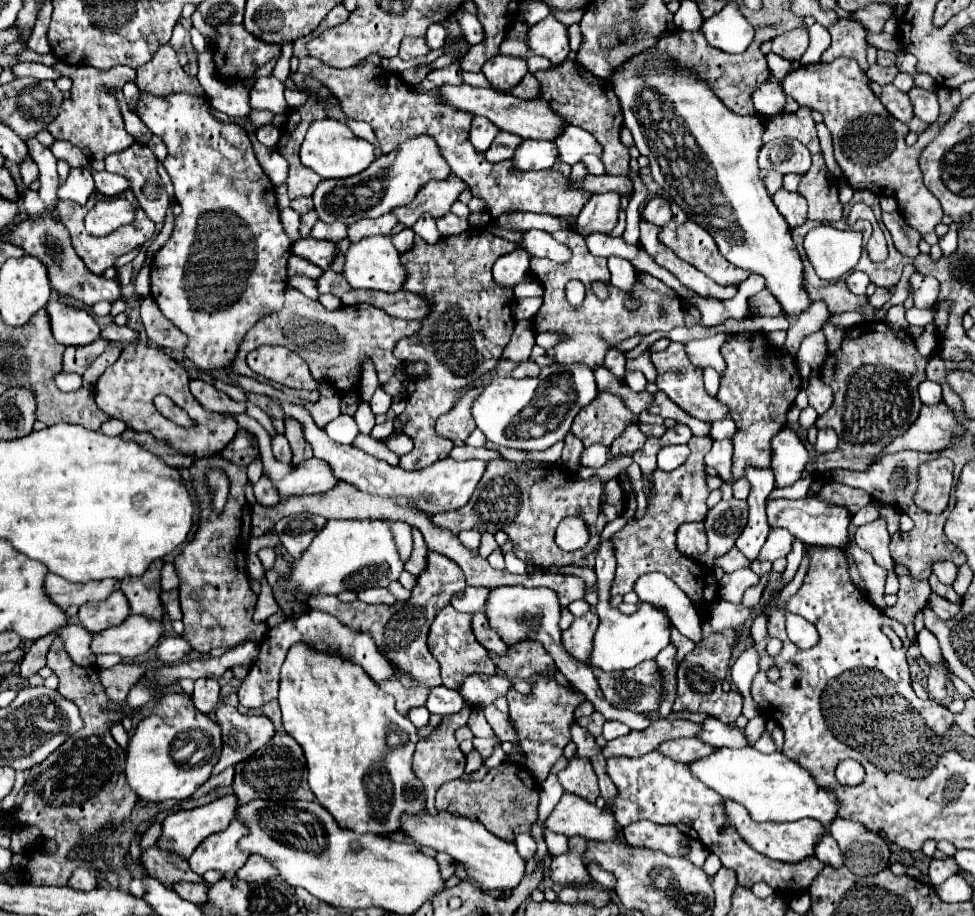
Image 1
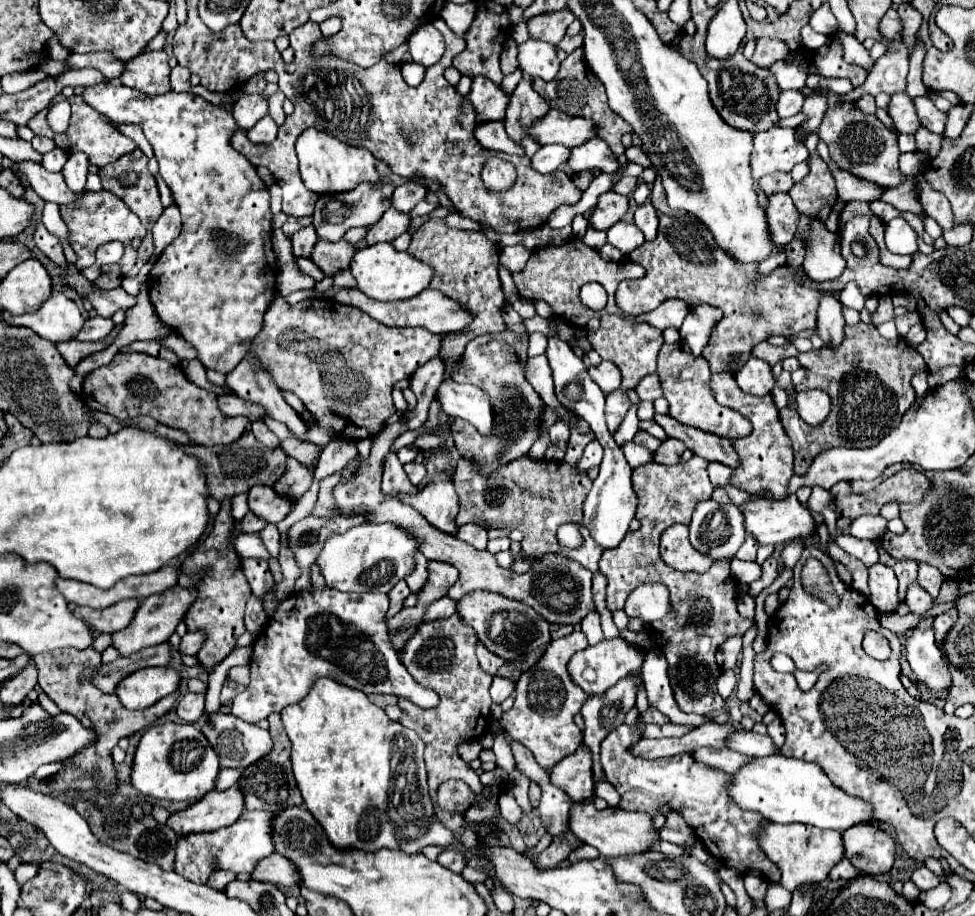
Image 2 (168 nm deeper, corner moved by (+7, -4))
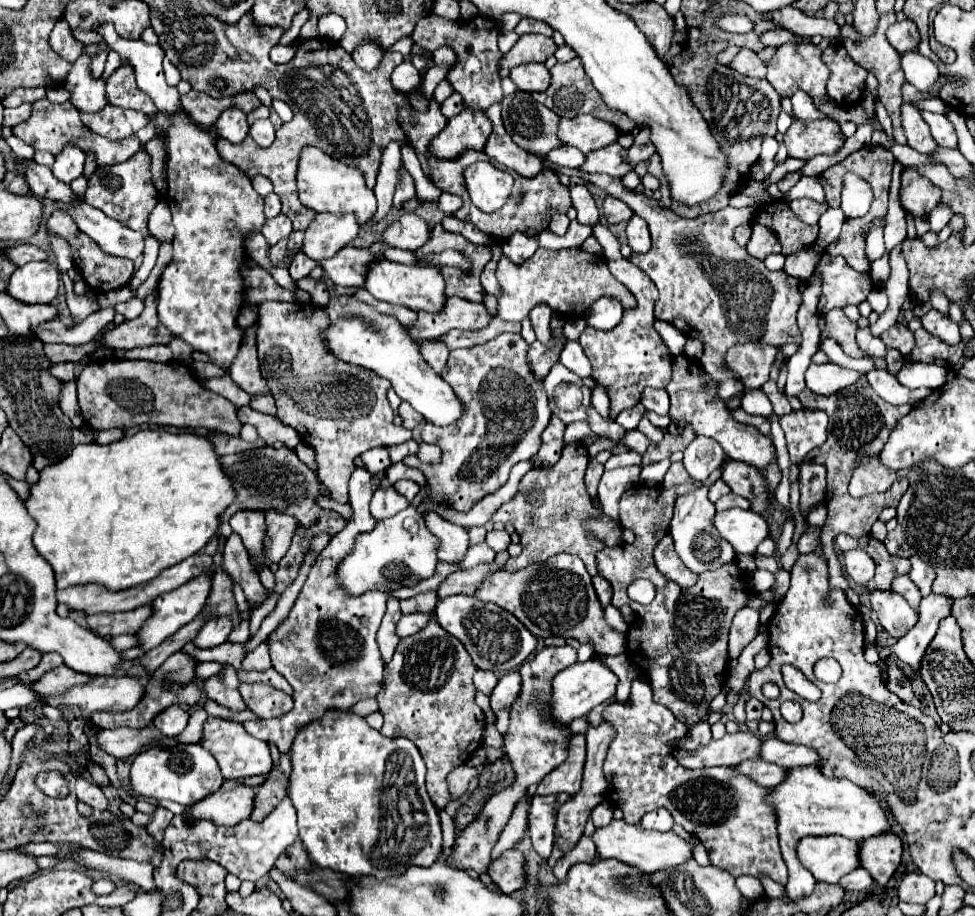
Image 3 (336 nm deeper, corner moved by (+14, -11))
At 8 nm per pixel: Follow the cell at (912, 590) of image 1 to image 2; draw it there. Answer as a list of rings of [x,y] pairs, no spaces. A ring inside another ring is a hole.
[[[879,547],[879,553],[881,553],[881,563],[889,565],[895,571],[895,575],[899,579],[899,597],[903,601],[907,587],[917,581],[917,563],[915,561],[897,561],[897,559],[889,557],[889,553],[885,553],[883,547]]]

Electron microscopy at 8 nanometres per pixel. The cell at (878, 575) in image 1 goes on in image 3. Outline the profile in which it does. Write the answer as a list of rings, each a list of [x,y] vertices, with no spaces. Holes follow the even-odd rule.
[[[890,590],[870,592],[870,606],[876,612],[882,628],[896,640],[906,636],[908,630],[918,622],[918,610]]]

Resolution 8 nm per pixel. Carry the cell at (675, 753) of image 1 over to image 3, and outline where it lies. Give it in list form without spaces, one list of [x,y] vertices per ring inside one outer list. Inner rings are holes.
[[[756,758],[756,760],[746,760],[742,764],[736,766],[740,772],[744,772],[746,776],[754,778],[754,782],[760,782],[768,788],[774,788],[776,784],[784,782],[786,780],[786,774],[788,770],[782,768],[782,766],[776,766],[776,764],[770,764],[762,758]]]

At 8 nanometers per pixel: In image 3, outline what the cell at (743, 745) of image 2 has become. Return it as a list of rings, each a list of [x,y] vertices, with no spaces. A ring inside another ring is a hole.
[[[766,738],[762,744],[762,760],[774,762],[784,768],[796,768],[796,766],[818,766],[820,764],[820,754],[814,748],[808,746],[798,746],[798,744],[788,744],[782,742],[780,738]]]

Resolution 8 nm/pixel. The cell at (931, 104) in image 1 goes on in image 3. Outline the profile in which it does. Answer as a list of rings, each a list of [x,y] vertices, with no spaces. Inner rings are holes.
[[[922,112],[922,118],[924,118],[926,124],[930,126],[932,136],[934,136],[934,140],[936,140],[940,146],[946,146],[946,148],[956,148],[956,146],[958,146],[956,128],[954,128],[954,124],[952,124],[944,114]]]

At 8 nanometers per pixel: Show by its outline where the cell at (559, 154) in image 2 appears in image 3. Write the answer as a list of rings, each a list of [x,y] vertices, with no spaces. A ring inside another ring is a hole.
[[[560,146],[560,148],[556,148],[554,152],[550,152],[546,156],[548,156],[550,162],[554,162],[558,166],[568,166],[568,168],[580,168],[586,160],[586,156],[574,146]]]

